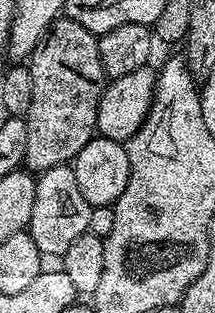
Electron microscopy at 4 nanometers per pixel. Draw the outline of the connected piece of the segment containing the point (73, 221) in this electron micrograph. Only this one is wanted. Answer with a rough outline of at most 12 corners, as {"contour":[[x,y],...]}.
{"contour":[[72,165],[36,175],[27,232],[63,256],[89,233],[91,208]]}

